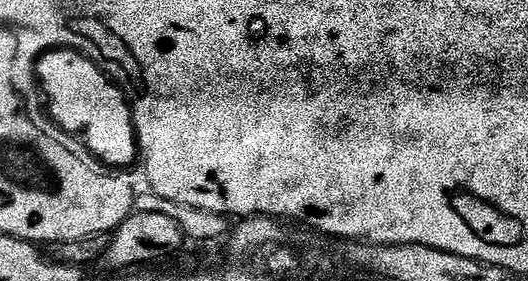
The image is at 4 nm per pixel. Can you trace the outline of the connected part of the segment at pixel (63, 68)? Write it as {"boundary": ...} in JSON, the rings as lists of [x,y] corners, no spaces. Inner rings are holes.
{"boundary":[[[49,44],[47,52],[53,56],[45,58],[43,66],[35,66],[35,76],[41,81],[41,90],[45,93],[48,117],[59,123],[68,134],[77,135],[89,153],[106,166],[121,168],[117,166],[137,162],[137,125],[133,122],[129,99],[118,86],[116,75],[71,44]]]}

